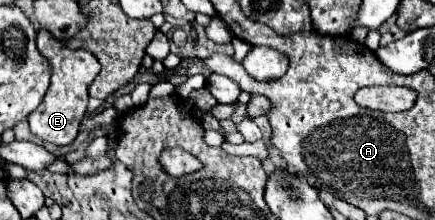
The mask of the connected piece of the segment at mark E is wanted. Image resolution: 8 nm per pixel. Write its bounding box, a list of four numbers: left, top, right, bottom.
[29,28,101,146]

